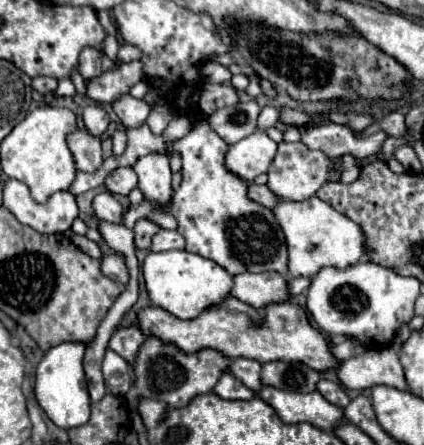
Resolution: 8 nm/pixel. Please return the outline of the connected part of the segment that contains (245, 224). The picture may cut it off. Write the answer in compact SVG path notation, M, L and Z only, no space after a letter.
M205 120L199 122L197 126L193 126L193 130L185 138L181 138L173 146L169 146L169 154L177 152L177 154L181 154L181 160L183 160L183 168L181 168L183 182L173 196L173 204L171 204L169 212L177 220L177 224L179 224L177 230L181 232L181 236L187 242L185 250L217 262L229 274L277 272L287 278L289 272L287 272L285 236L281 234L281 228L277 226L277 220L273 218L273 212L269 208L245 198L247 182L241 182L241 178L237 178L235 174L229 174L229 170L225 170L225 164L223 164L225 150L227 150L227 144L221 142L221 138L217 138L217 134L213 134L213 130L209 130L209 124Z

